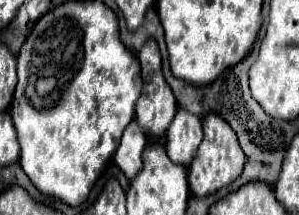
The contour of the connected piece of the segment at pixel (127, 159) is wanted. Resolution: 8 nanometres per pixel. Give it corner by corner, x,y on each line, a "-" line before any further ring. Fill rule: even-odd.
133,119
125,131
123,137
119,141
119,147
113,155
113,161
117,163
117,167
125,173
127,179
133,179
139,171
141,171
141,153
147,145
147,137
143,133
143,129
137,125
137,121

